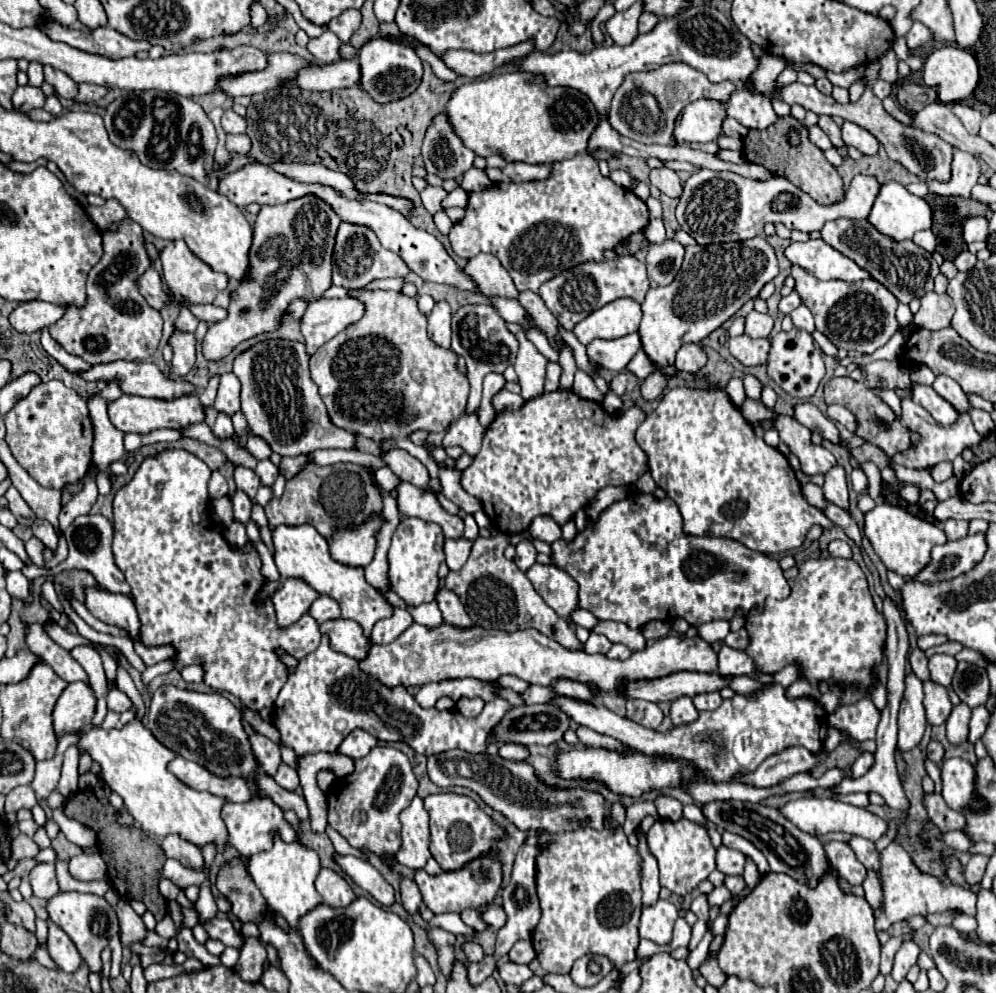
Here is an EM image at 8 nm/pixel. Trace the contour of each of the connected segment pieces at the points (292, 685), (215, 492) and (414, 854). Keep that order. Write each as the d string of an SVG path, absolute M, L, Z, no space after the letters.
M328 635L322 637L320 647L316 651L312 651L304 659L300 659L294 673L288 675L288 681L282 687L274 707L276 707L274 725L280 731L282 743L292 747L296 751L296 755L318 753L318 751L332 751L334 753L338 749L338 745L342 743L342 739L356 727L366 729L368 733L372 733L380 741L404 741L414 751L418 751L422 755L436 755L436 753L444 753L444 751L450 751L450 749L462 749L462 751L468 751L468 753L484 753L494 725L498 725L502 721L502 717L512 709L512 705L502 697L494 699L492 703L486 703L484 711L474 719L466 719L456 709L452 709L452 711L450 709L448 711L438 711L436 707L422 709L416 703L416 699L406 691L406 687L388 689L382 683L376 683L374 679L368 679L368 675L364 675L358 669L356 659L352 659L344 653L338 653L330 647Z
M212 471L210 483L208 483L208 491L210 491L210 497L212 499L222 497L222 495L228 495L228 485L226 485L226 479L222 477L220 471Z
M414 797L412 805L400 813L402 821L402 847L396 855L398 863L410 869L422 869L430 859L430 831L428 831L428 813L424 801Z

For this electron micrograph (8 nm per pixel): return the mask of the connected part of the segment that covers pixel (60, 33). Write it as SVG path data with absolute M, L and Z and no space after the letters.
M52 23L52 27L44 27L44 33L54 41L62 41L74 49L92 55L102 55L108 59L124 59L132 57L138 51L150 49L148 41L128 39L126 35L118 33L108 25L98 27L96 31L76 31L76 29L66 29L60 23Z

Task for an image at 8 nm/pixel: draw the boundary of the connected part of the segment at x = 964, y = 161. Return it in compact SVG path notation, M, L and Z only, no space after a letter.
M954 149L952 157L952 177L948 181L926 181L926 187L934 195L960 195L970 197L970 189L976 185L980 177L980 165L974 155L968 155L966 151Z

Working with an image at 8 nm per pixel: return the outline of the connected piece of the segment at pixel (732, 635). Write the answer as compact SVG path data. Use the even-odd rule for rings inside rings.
M742 627L740 631L730 631L730 633L726 635L724 643L726 643L728 647L732 647L732 649L744 649L744 647L748 645L748 633L746 633L746 629Z

